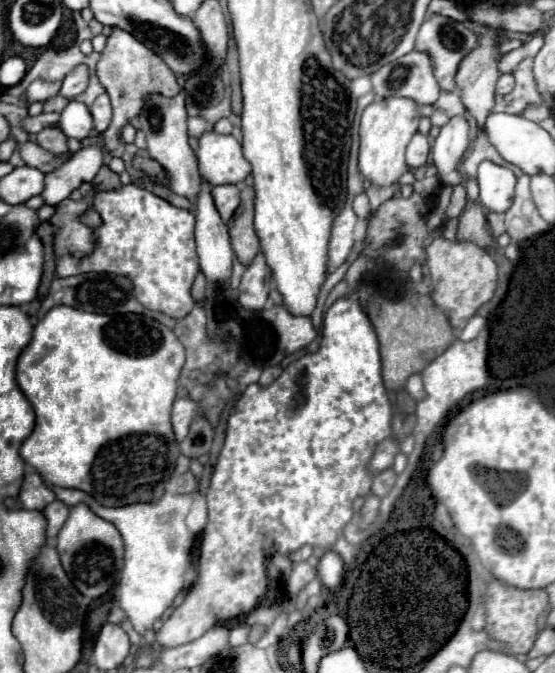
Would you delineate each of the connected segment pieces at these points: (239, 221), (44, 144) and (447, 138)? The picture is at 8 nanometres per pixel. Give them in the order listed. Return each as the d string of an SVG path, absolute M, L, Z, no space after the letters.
M251 186L241 190L241 204L229 222L231 246L243 266L249 266L259 252L259 240L253 230L253 200L255 192Z
M45 128L37 134L37 144L49 152L55 152L55 154L63 154L67 152L67 138L65 134L59 130L59 128Z
M453 116L439 132L433 144L433 162L437 166L437 176L443 186L461 184L461 174L457 172L459 158L469 144L469 122L465 116Z

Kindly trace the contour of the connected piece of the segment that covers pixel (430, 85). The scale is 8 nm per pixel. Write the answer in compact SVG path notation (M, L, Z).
M417 50L381 66L375 74L371 74L371 80L379 98L405 96L417 104L433 104L441 94L429 56Z

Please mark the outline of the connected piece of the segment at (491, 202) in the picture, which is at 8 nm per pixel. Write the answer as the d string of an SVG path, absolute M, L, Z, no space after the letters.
M489 160L481 162L479 166L479 200L489 212L505 212L511 206L511 200L515 198L517 180L525 174L519 168L521 174L515 174L507 166L497 166Z

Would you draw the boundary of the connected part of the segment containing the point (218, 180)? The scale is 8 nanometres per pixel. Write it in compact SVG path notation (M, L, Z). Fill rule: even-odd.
M209 130L199 138L195 154L201 178L211 186L241 184L251 174L251 164L243 158L241 144L233 136Z

